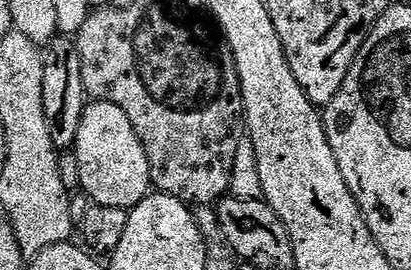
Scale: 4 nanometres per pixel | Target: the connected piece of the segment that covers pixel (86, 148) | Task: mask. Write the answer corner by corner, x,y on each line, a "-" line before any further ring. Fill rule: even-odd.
95,96
81,101
83,112
72,152
78,158
81,191
98,206
129,211
152,187
153,172
121,109

